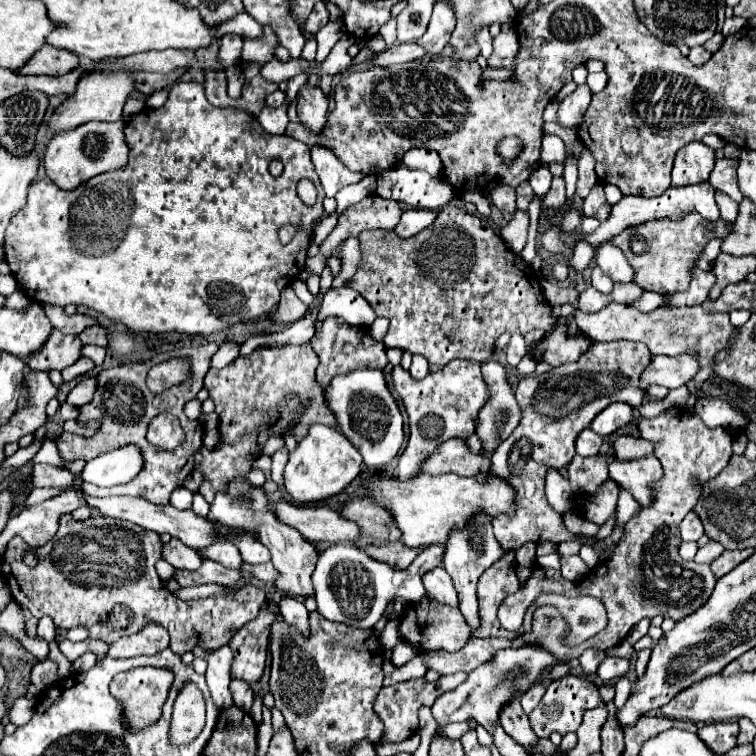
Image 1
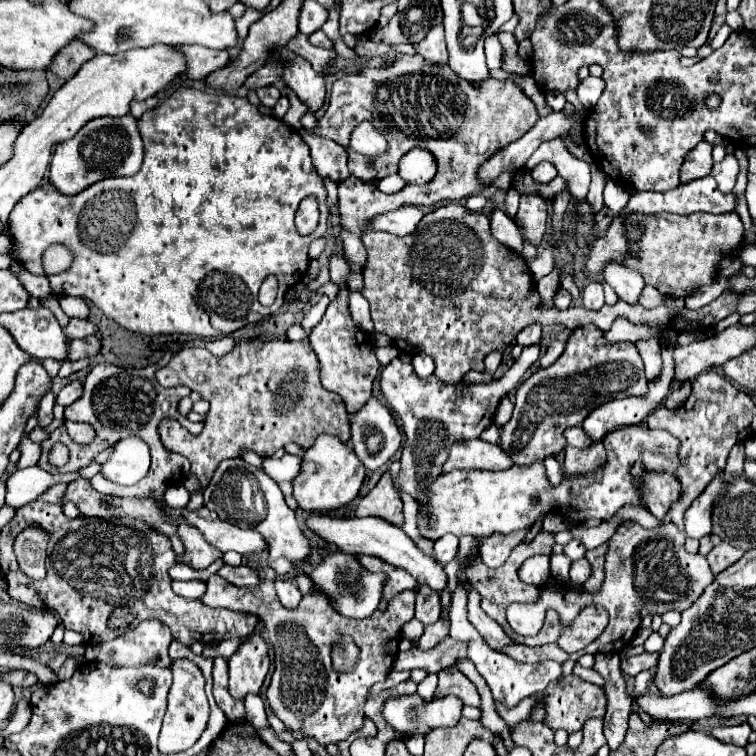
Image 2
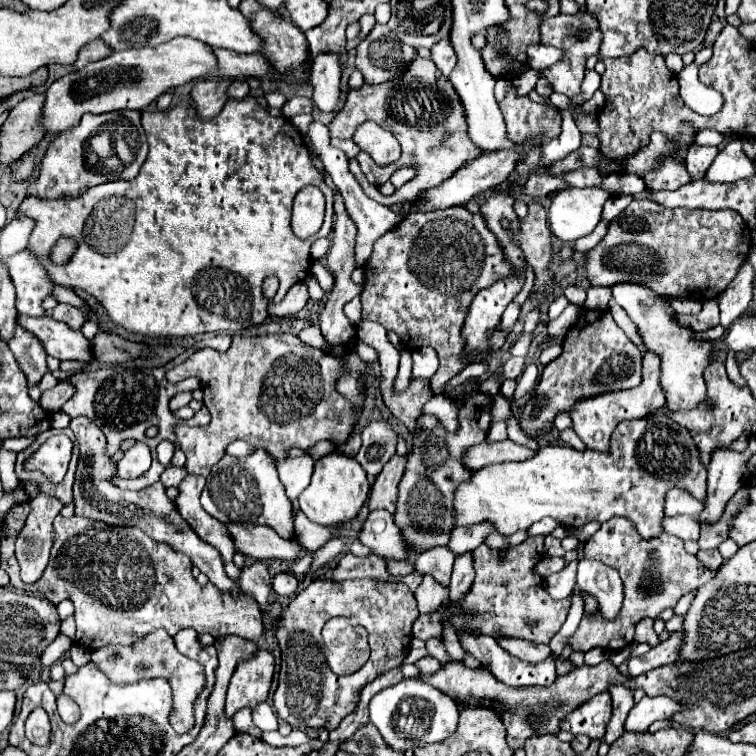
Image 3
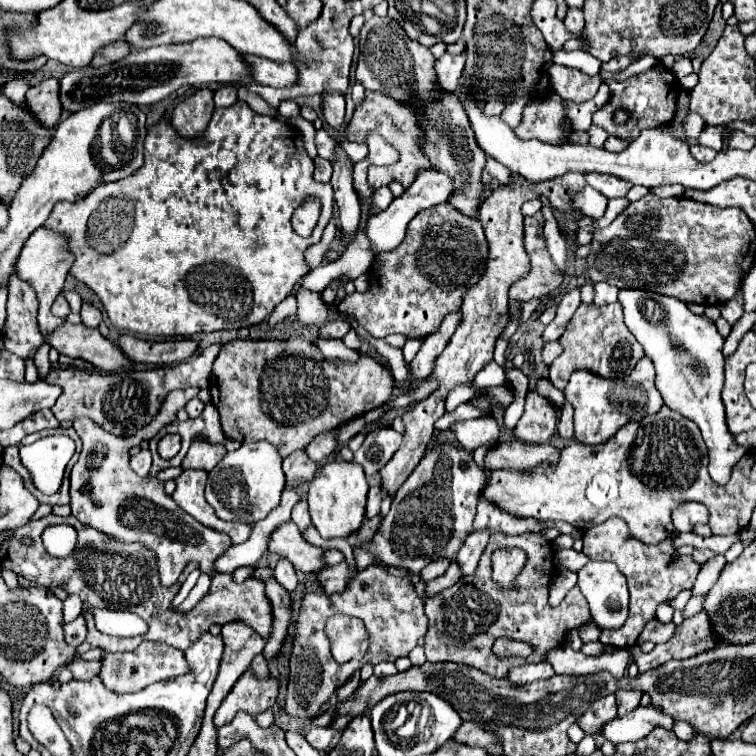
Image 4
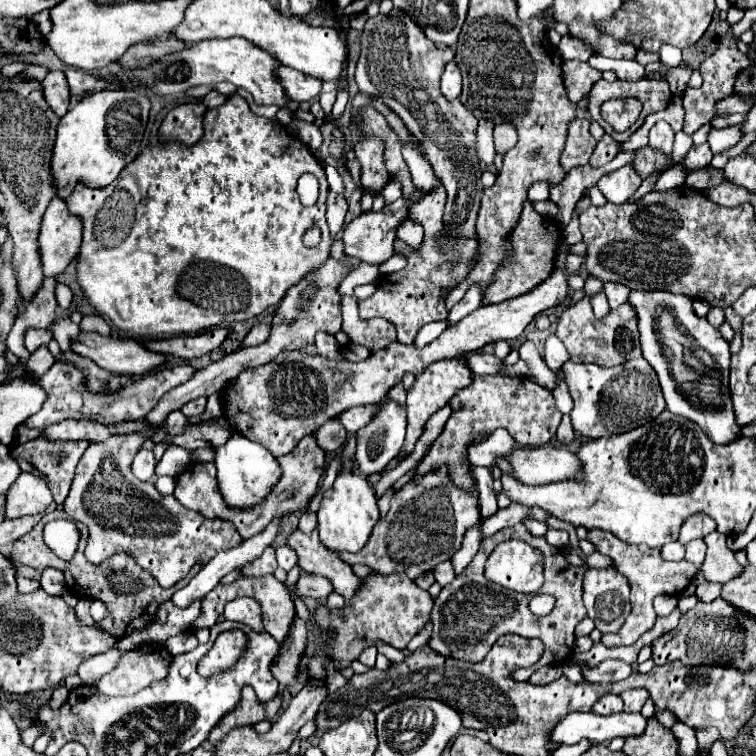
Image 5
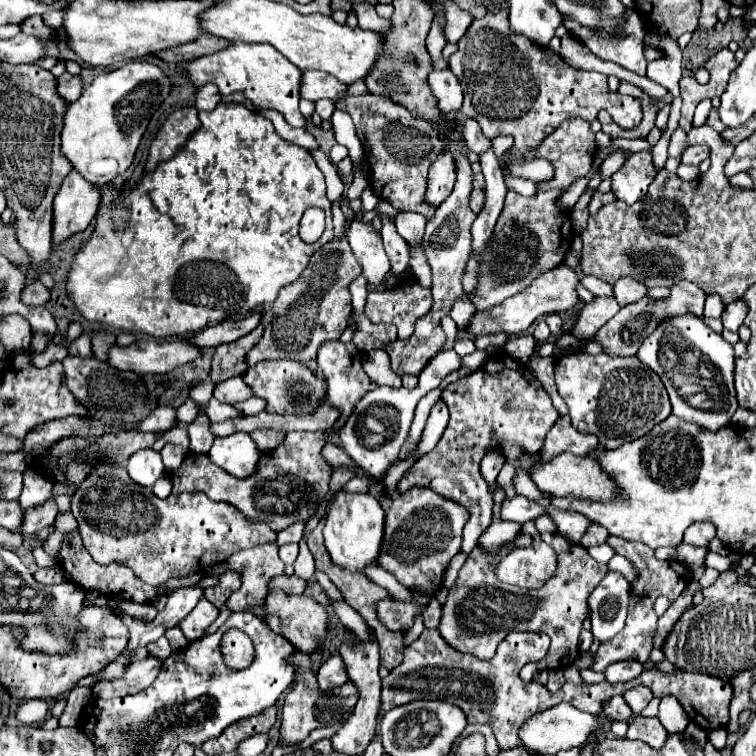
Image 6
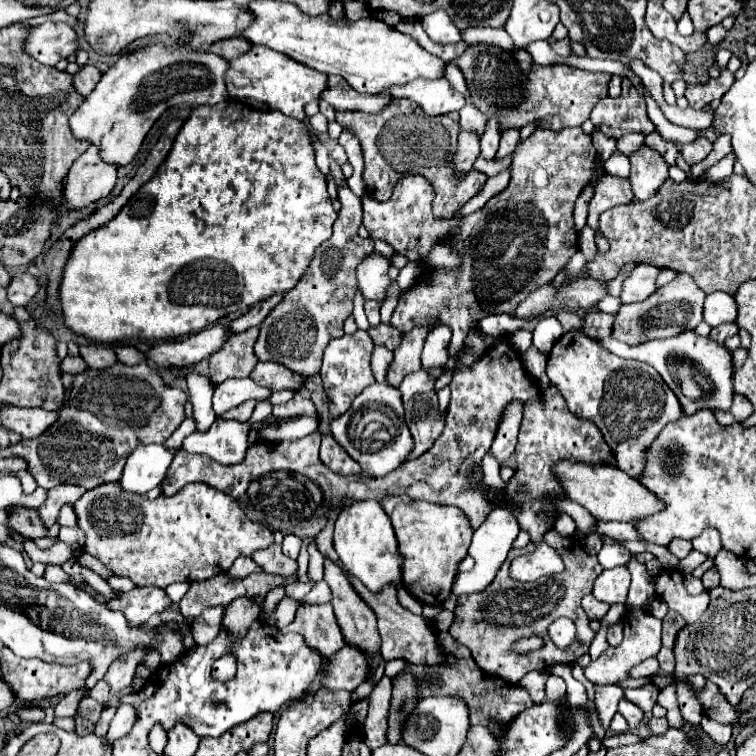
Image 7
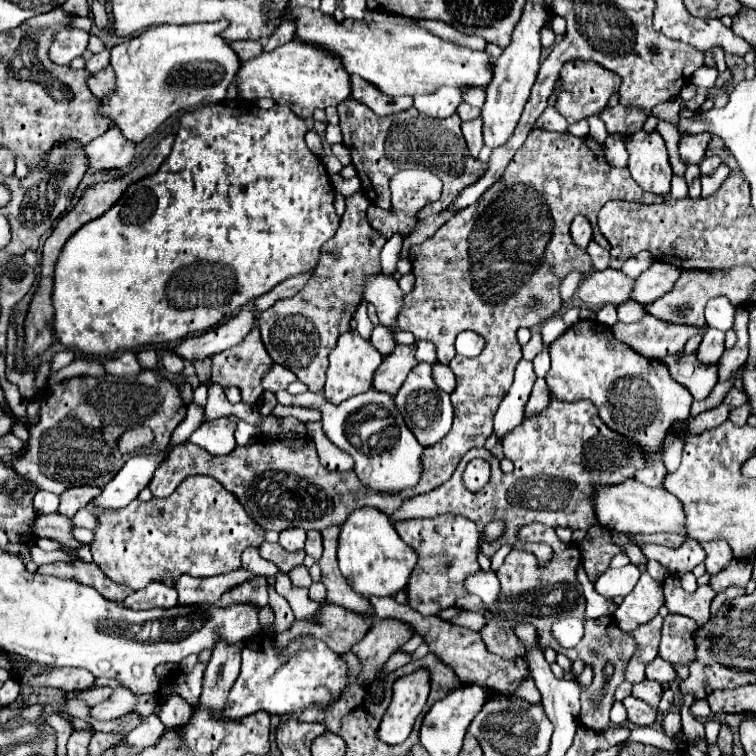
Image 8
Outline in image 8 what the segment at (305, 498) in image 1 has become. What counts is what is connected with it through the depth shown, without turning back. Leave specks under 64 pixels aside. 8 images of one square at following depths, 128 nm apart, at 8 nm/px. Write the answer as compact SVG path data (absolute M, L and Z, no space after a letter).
M360 508L352 512L352 516L348 516L348 520L342 524L338 540L338 564L352 590L360 596L396 596L406 588L416 562L416 552L402 542L394 530L394 524L388 516L384 516L384 512Z

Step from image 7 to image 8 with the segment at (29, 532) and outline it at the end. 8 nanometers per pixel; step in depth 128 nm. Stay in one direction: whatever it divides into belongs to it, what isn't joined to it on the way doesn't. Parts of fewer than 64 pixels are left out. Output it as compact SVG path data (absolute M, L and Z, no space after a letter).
M58 512L44 514L44 516L36 518L36 536L50 538L50 540L56 540L56 542L72 548L72 550L78 550L84 544L72 536L72 528L74 528L72 520Z

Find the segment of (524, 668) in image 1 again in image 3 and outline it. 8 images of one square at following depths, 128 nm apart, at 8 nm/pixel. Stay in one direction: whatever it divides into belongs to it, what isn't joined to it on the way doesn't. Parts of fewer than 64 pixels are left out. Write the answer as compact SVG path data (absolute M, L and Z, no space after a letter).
M410 678L410 680L402 680L390 688L380 690L370 700L370 722L378 728L384 744L390 750L404 752L404 750L414 750L424 744L442 742L448 736L452 736L456 732L458 708L456 708L456 702L444 696L440 690L416 678Z

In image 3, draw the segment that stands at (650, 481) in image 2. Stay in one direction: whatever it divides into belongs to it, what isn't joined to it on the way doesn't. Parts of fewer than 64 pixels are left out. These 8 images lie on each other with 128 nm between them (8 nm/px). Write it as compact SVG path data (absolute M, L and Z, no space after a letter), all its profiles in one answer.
M672 490L666 496L666 508L664 514L666 516L678 516L678 514L688 514L698 518L704 510L704 504L698 502L696 498L688 496L688 492L680 492L680 490Z

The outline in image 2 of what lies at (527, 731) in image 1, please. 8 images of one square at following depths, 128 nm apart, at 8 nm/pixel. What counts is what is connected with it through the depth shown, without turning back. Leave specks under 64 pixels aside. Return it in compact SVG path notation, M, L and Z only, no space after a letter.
M458 582L456 590L452 594L452 606L450 606L450 638L460 640L460 642L466 642L466 646L468 646L468 658L474 662L476 670L488 682L494 700L500 700L506 706L514 706L522 698L528 698L532 694L538 694L540 690L544 692L550 682L554 682L554 680L558 680L562 676L562 668L554 660L542 660L542 662L536 662L536 664L526 664L526 662L516 662L514 658L488 648L486 640L480 636L480 632L476 632L476 628L468 620L468 608L466 608L468 606L468 588L464 588L464 586L466 586L464 582L462 584Z

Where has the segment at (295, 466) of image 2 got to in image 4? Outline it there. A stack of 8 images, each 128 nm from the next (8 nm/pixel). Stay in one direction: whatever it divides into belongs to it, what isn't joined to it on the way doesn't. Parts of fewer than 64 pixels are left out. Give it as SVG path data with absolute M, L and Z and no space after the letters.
M286 488L282 494L280 504L260 522L256 522L250 538L242 544L230 546L224 554L220 554L214 562L212 574L232 574L240 566L256 566L256 562L268 552L268 542L272 532L280 526L290 522L292 506L298 502L296 488Z

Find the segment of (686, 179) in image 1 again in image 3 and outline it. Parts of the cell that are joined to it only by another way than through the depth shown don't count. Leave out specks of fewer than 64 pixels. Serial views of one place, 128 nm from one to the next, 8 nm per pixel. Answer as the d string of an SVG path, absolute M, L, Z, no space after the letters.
M692 144L688 148L686 168L688 168L692 180L698 180L698 178L704 176L704 172L708 170L708 166L716 158L716 154L718 154L716 146L698 146L698 144Z

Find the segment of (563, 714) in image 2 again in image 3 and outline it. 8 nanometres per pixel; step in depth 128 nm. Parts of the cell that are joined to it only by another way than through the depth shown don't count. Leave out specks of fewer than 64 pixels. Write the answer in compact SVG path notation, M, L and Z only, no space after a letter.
M602 692L596 694L592 700L588 700L588 704L582 704L576 712L572 712L572 716L568 716L568 720L560 724L560 728L574 736L586 734L590 738L602 740L610 716L612 716L612 698L608 692Z

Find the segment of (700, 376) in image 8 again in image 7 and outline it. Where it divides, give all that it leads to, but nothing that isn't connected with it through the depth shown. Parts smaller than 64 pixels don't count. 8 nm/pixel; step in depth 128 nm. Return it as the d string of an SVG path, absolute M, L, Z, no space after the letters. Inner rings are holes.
M684 332L676 338L666 338L666 340L650 340L646 344L640 344L640 346L628 346L626 342L620 342L616 338L602 338L600 340L604 344L604 348L610 348L610 352L622 356L622 358L632 358L632 360L640 360L640 362L646 362L646 364L652 364L658 374L664 378L664 382L676 392L684 412L690 416L702 408L708 408L708 410L728 410L728 404L732 402L732 356L730 356L730 350L726 350L724 344L716 344L714 340L708 340L708 338L702 338L702 336L696 336L694 332ZM678 366L692 366L692 370L696 374L702 374L706 376L710 382L712 382L712 388L710 392L706 392L704 398L698 398L698 400L690 400L682 394L680 390L680 382L674 378L674 372L678 370Z

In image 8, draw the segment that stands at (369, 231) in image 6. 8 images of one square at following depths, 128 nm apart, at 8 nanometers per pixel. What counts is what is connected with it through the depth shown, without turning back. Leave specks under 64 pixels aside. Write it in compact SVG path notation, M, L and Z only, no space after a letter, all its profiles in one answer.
M384 274L368 278L368 284L364 288L364 300L376 306L380 324L390 328L390 332L394 334L398 314L404 308L404 292L400 290L398 282Z

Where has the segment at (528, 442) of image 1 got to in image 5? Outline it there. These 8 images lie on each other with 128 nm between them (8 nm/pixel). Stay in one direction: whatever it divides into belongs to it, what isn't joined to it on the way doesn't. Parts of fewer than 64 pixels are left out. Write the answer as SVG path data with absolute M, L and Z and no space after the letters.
M592 276L585 281L585 296L574 306L568 306L560 314L560 322L556 328L556 336L566 344L570 352L570 360L574 362L594 362L600 366L616 366L624 360L640 356L640 332L638 332L638 314L632 304L622 304L602 320L596 320L592 314L591 297L602 292L604 283Z

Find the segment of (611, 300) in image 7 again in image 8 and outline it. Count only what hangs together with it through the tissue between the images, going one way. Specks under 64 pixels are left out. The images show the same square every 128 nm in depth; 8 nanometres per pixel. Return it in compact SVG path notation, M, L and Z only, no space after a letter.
M630 300L626 304L617 307L618 321L631 323L640 320L645 315L645 305Z

